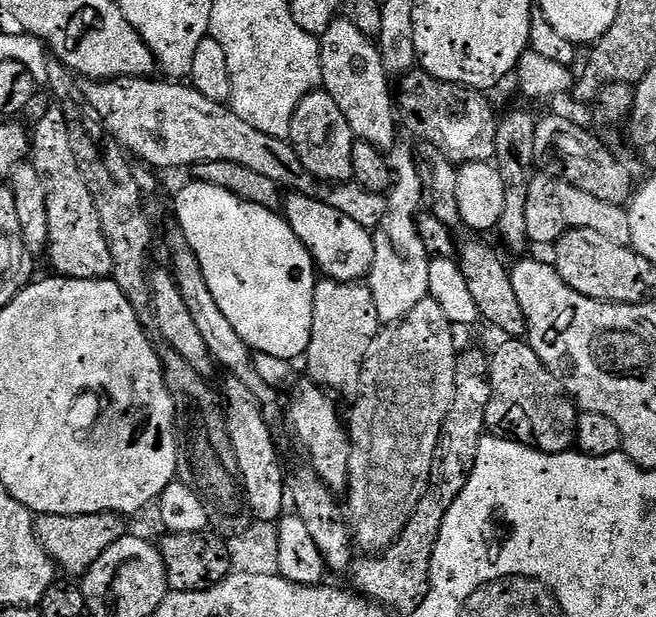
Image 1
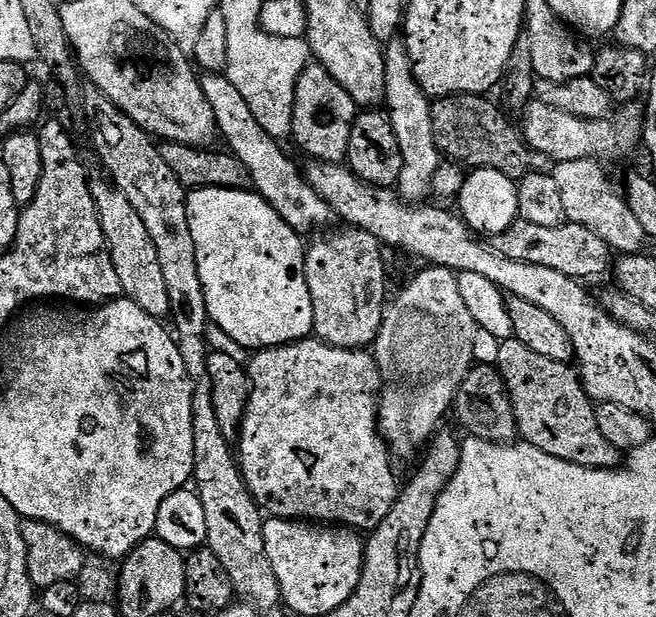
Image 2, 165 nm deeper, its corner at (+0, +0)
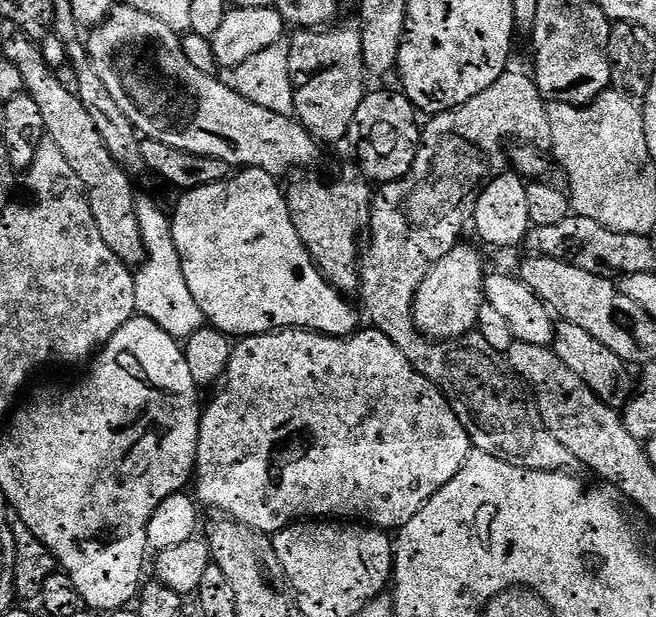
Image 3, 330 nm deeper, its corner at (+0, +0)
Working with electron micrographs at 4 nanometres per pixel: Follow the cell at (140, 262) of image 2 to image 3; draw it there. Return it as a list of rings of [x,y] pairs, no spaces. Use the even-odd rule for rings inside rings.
[[[23,35],[17,36],[5,46],[3,59],[14,62],[18,70],[22,70],[24,87],[27,95],[35,98],[42,106],[46,118],[48,136],[56,143],[58,150],[66,154],[66,162],[74,166],[74,174],[82,178],[84,189],[92,201],[92,209],[98,222],[98,230],[102,230],[102,238],[122,263],[129,266],[139,266],[144,263],[144,243],[142,230],[136,213],[138,193],[132,189],[133,177],[116,161],[114,154],[106,146],[90,110],[76,95],[71,87],[67,88],[59,80],[57,73],[48,65],[44,57],[43,47],[37,41]]]

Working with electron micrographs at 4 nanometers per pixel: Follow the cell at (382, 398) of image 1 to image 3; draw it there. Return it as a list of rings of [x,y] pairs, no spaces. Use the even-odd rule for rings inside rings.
[[[461,242],[432,268],[416,291],[412,313],[419,331],[436,341],[456,339],[475,331],[479,312],[485,305],[486,271],[479,252]]]

